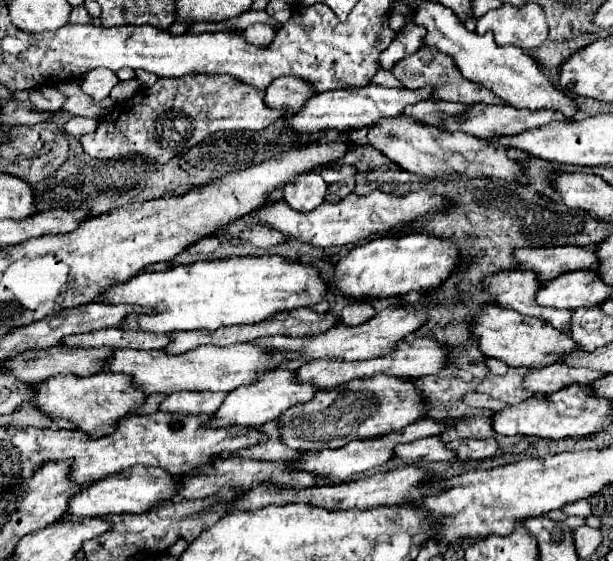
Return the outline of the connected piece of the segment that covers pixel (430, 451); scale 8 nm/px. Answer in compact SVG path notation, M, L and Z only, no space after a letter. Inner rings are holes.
M425 437L425 439L417 439L413 443L397 445L397 457L401 457L407 463L447 461L447 459L453 459L455 453L451 449L447 449L439 437Z

